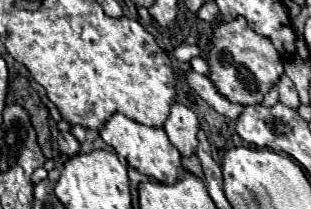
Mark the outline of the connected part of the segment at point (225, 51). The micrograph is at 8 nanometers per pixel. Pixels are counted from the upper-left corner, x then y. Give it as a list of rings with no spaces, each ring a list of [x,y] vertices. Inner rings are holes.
[[[243,16],[215,26],[211,34],[211,48],[207,50],[205,60],[211,70],[209,80],[215,84],[217,92],[229,102],[243,106],[261,104],[263,96],[283,74],[283,62],[273,44],[267,38],[255,34]]]

